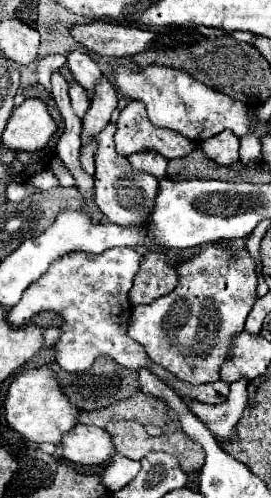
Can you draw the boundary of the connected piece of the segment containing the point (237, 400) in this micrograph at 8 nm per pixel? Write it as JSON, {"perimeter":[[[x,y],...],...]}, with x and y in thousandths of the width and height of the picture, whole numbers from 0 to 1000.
{"perimeter":[[[878,765],[849,775],[838,803],[812,813],[701,807],[708,827],[782,865],[812,894],[871,878],[871,853],[908,817],[908,773],[915,765]]]}

